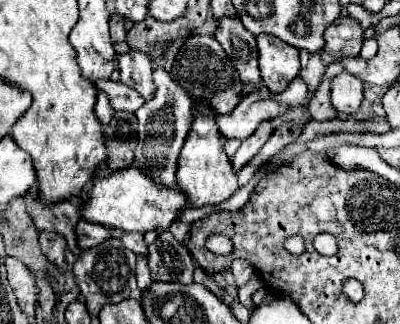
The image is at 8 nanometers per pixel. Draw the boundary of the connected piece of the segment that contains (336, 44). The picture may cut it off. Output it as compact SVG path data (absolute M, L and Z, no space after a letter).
M339 16L327 30L325 30L325 48L323 48L323 62L331 64L345 56L357 56L363 44L363 28L359 20L351 16Z

